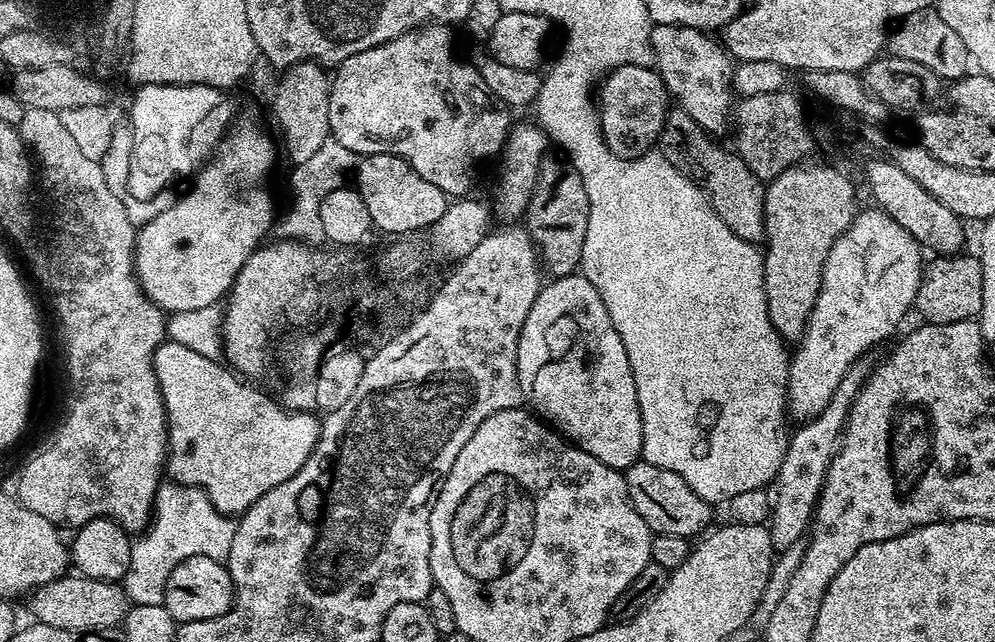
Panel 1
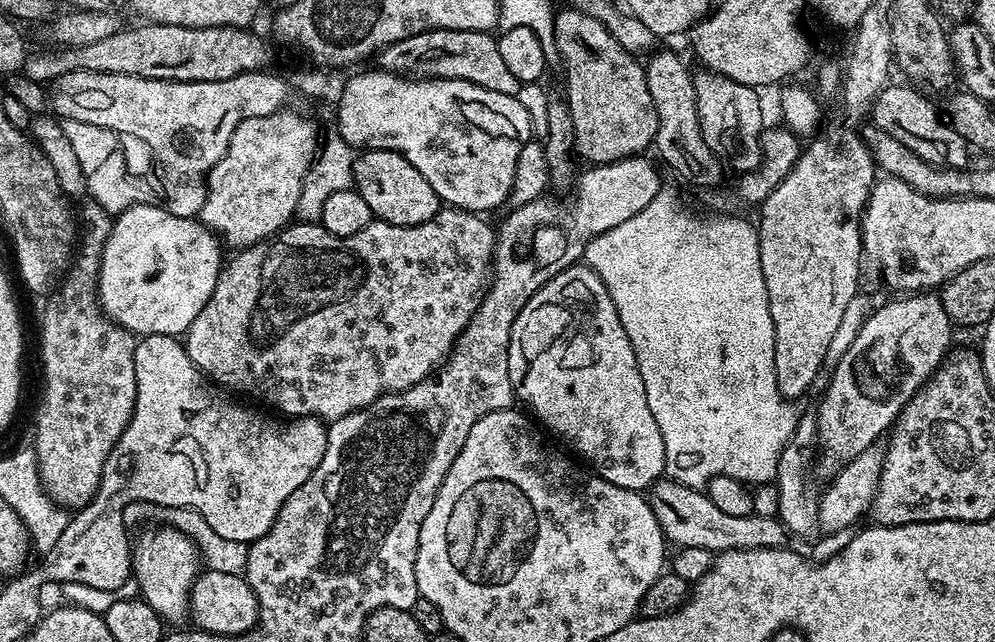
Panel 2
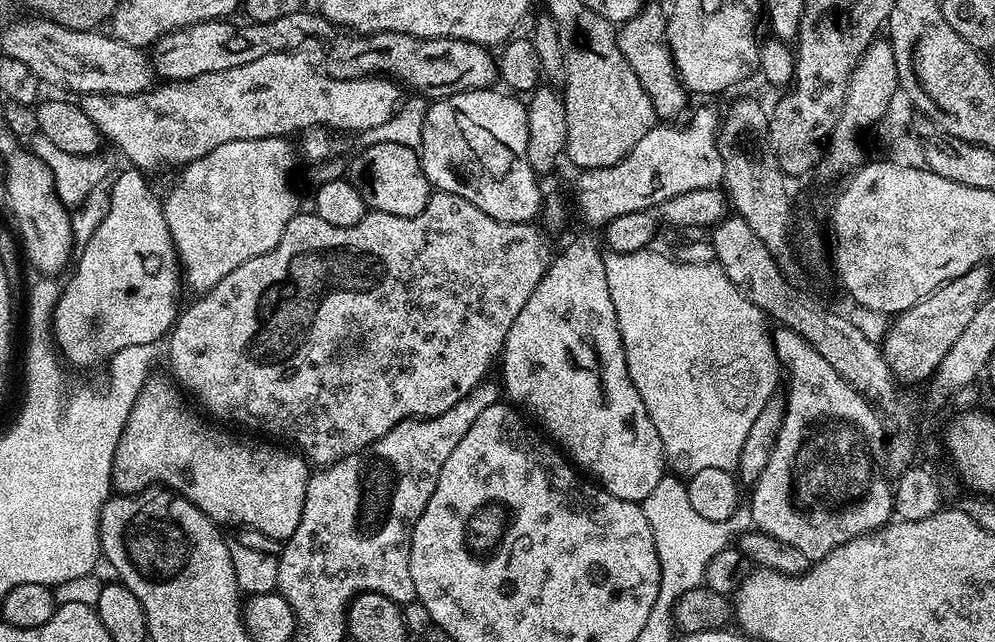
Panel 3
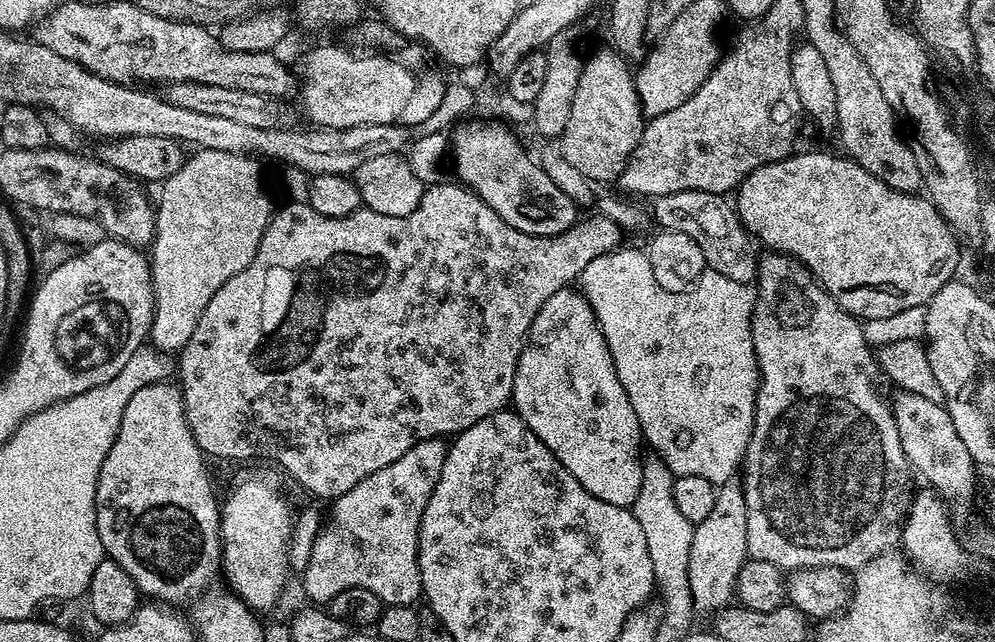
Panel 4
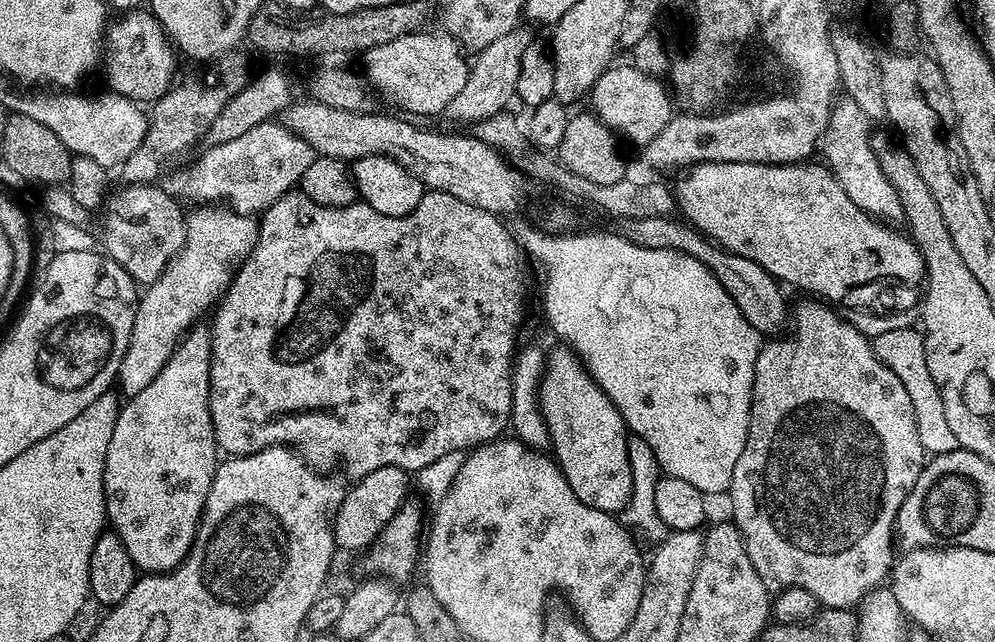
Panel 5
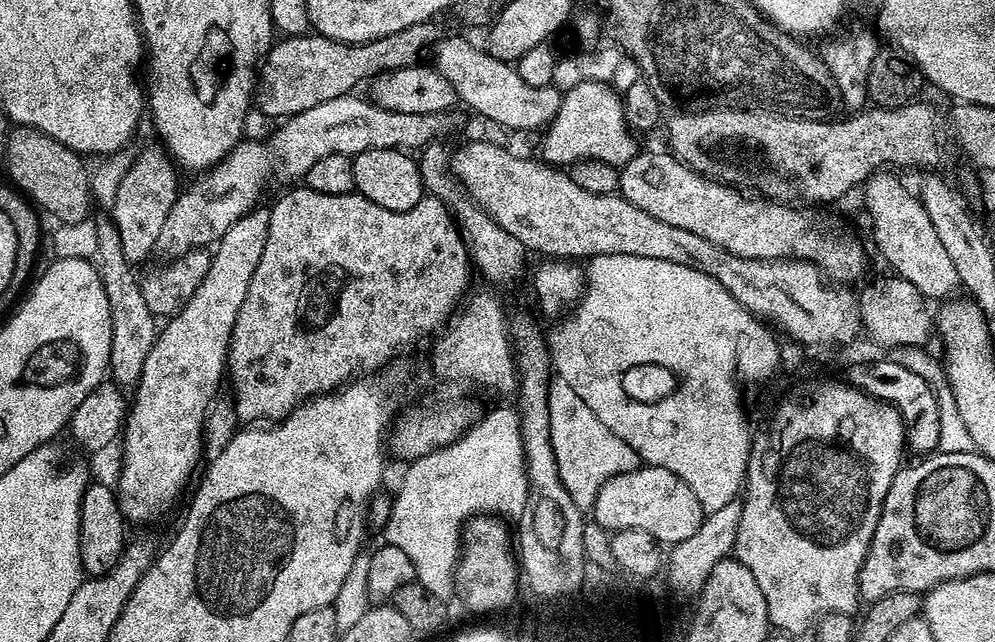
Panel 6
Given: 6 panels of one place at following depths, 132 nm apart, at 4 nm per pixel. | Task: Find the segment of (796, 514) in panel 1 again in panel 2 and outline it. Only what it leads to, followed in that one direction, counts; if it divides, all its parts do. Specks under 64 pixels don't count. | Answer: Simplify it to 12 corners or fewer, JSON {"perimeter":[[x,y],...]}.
{"perimeter":[[925,290],[865,318],[815,411],[824,478],[891,429],[953,347]]}

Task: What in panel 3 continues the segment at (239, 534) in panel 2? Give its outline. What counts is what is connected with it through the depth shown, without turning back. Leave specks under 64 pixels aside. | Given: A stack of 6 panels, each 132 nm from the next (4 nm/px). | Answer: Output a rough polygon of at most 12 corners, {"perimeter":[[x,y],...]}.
{"perimeter":[[149,379],[113,489],[170,488],[217,526],[277,542],[312,473],[284,446],[207,424]]}

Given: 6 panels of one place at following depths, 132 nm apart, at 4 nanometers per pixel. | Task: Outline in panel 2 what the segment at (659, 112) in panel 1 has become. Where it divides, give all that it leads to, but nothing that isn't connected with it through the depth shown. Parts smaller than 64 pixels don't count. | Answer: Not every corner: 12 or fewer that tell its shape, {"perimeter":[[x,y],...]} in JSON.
{"perimeter":[[552,17],[575,155],[651,149],[645,65],[598,18]]}

